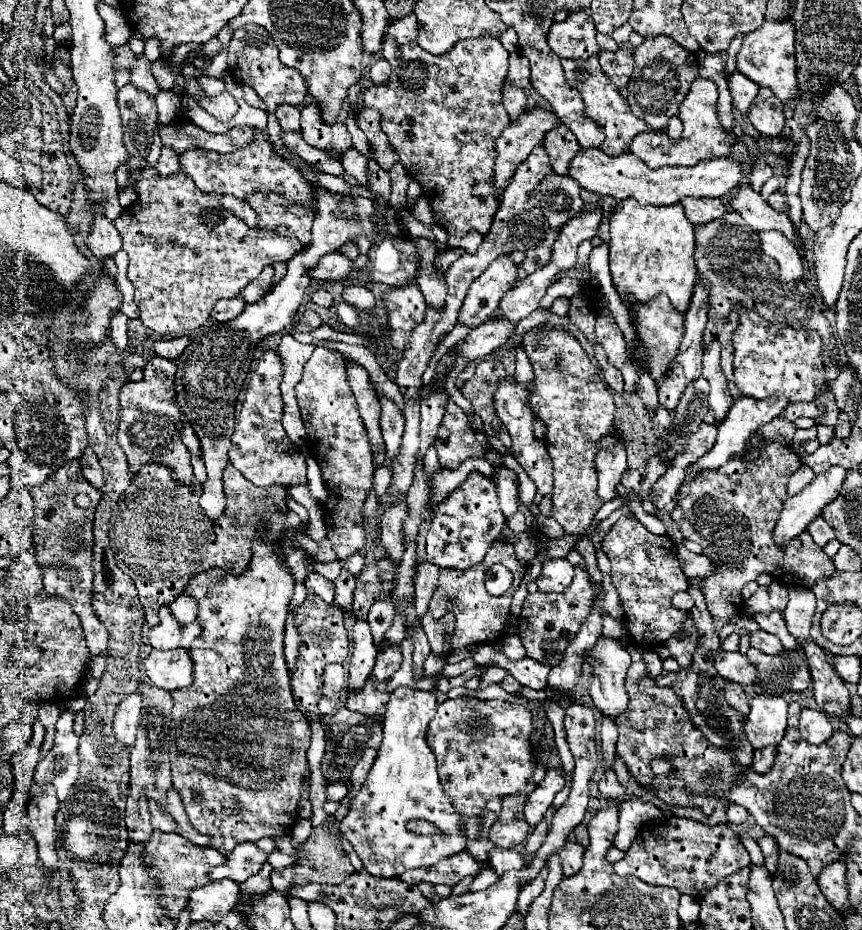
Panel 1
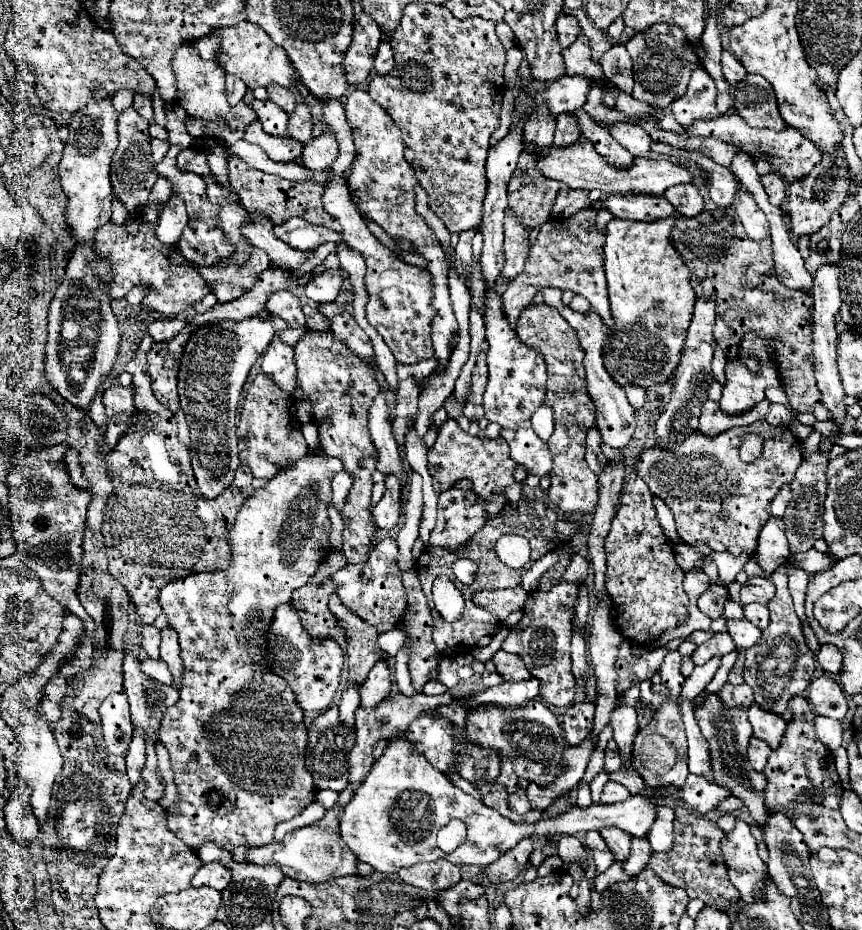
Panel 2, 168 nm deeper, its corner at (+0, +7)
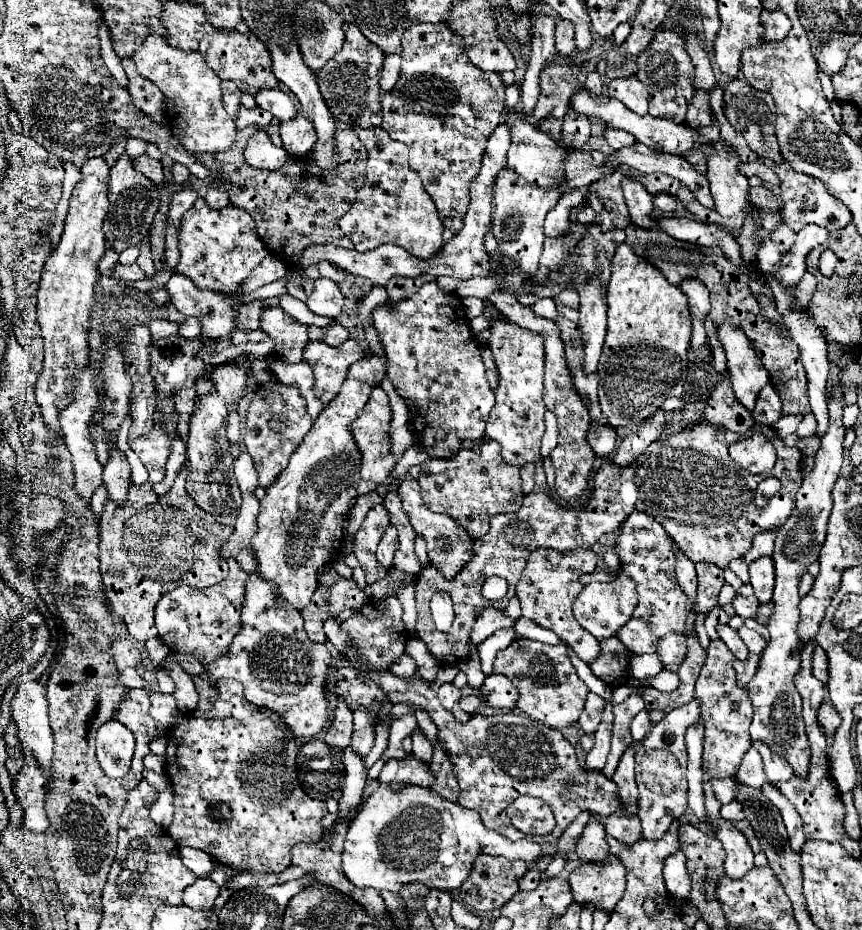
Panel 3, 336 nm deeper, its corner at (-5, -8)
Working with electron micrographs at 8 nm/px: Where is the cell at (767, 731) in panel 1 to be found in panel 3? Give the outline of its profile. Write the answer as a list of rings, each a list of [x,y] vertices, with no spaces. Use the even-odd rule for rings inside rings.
[[[754,743],[754,747],[758,749],[758,753],[762,755],[762,761],[764,761],[764,773],[768,777],[768,781],[774,785],[774,783],[780,783],[780,781],[788,781],[794,773],[792,773],[792,767],[786,763],[784,757],[772,753],[764,743]]]

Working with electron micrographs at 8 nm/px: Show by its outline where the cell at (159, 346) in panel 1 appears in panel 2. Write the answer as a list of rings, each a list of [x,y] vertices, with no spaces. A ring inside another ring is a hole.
[[[155,320],[149,324],[149,334],[155,338],[155,342],[165,342],[165,340],[173,340],[173,336],[177,336],[187,324],[183,320]]]

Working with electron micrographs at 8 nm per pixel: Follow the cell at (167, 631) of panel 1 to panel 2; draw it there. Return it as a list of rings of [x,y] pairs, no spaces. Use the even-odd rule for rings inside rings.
[[[143,626],[143,640],[141,640],[141,646],[145,648],[145,652],[151,656],[151,658],[157,658],[159,656],[159,642],[161,642],[161,630],[155,628],[155,626]]]

